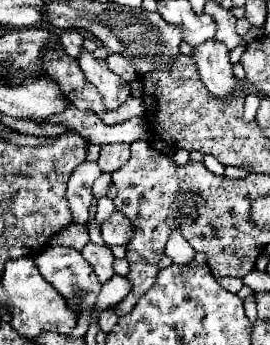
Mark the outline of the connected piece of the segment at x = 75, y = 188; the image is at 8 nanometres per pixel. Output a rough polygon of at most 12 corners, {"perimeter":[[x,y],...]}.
{"perimeter":[[85,161],[69,177],[73,223],[87,223],[99,165]]}

